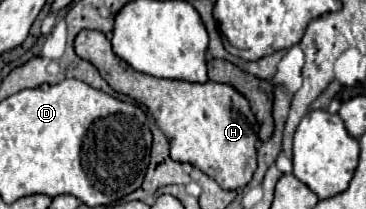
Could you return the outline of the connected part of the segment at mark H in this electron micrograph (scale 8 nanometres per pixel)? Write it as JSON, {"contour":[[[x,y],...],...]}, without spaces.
{"contour":[[[83,29],[75,39],[75,53],[93,63],[109,87],[143,103],[155,117],[159,129],[169,139],[169,155],[173,161],[191,163],[207,173],[223,189],[235,191],[245,187],[257,169],[257,133],[259,125],[249,109],[247,99],[231,85],[221,83],[187,83],[173,79],[157,79],[131,69],[111,51],[111,41],[101,31]]]}

